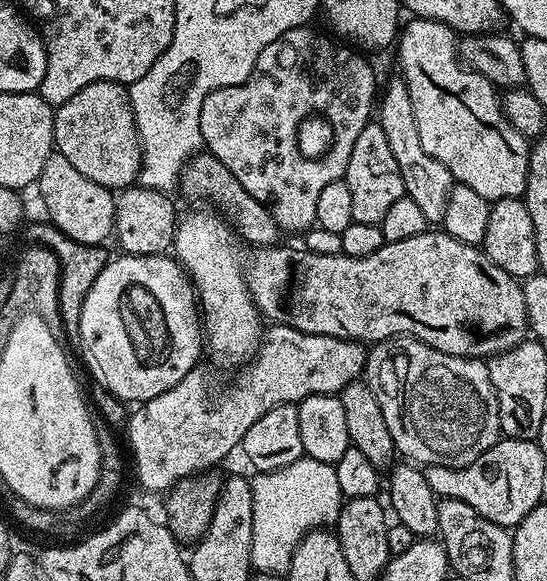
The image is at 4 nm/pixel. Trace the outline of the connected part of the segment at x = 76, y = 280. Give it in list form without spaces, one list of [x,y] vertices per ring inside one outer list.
[[[50,220],[35,221],[28,224],[22,230],[27,243],[45,248],[54,255],[59,264],[59,317],[63,321],[62,332],[68,333],[71,339],[78,338],[79,324],[81,323],[81,307],[89,296],[93,283],[97,283],[97,275],[105,268],[109,260],[109,254],[103,245],[90,245],[89,243],[77,243],[77,239],[69,239],[65,231],[61,231]]]

